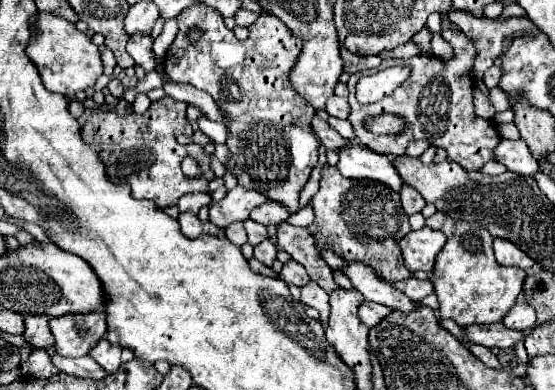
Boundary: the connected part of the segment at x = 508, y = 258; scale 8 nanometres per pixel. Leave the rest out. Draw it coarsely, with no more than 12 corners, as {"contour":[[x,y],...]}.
{"contour":[[494,238],[494,254],[502,266],[524,270],[534,266],[518,246]]}

